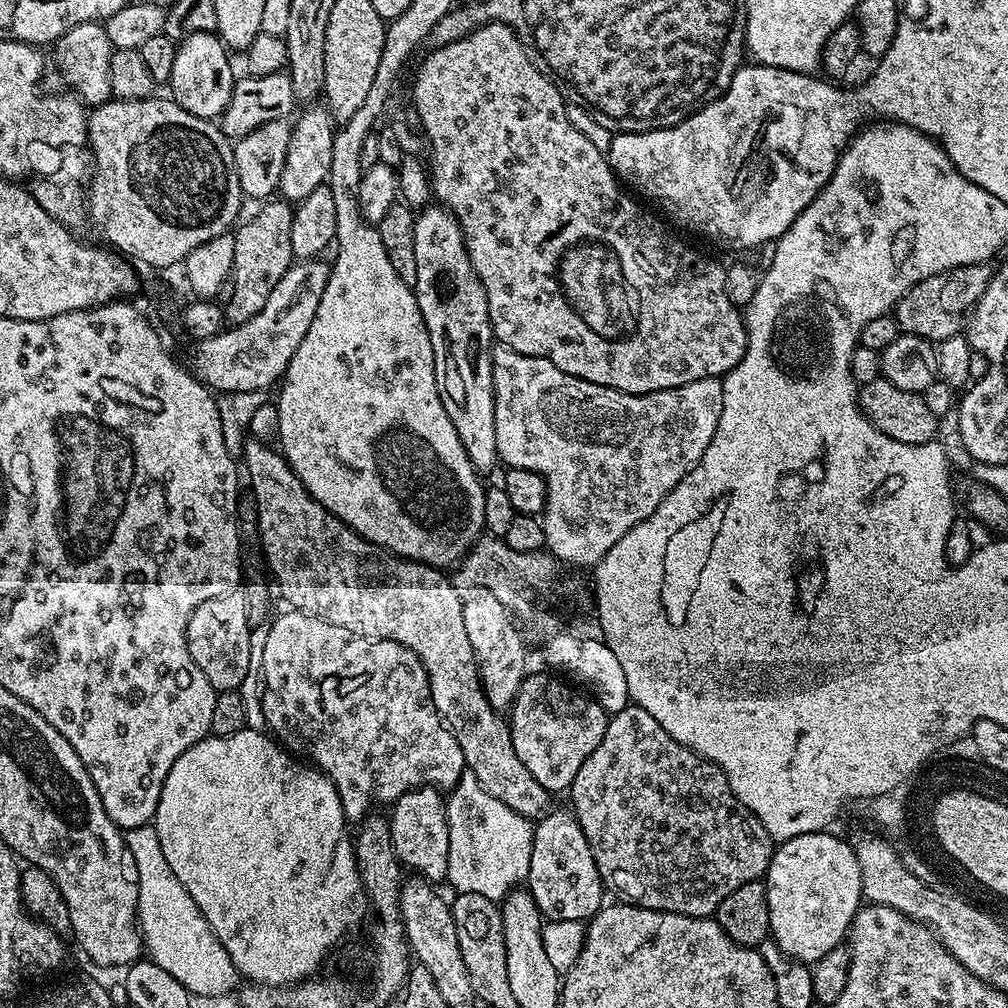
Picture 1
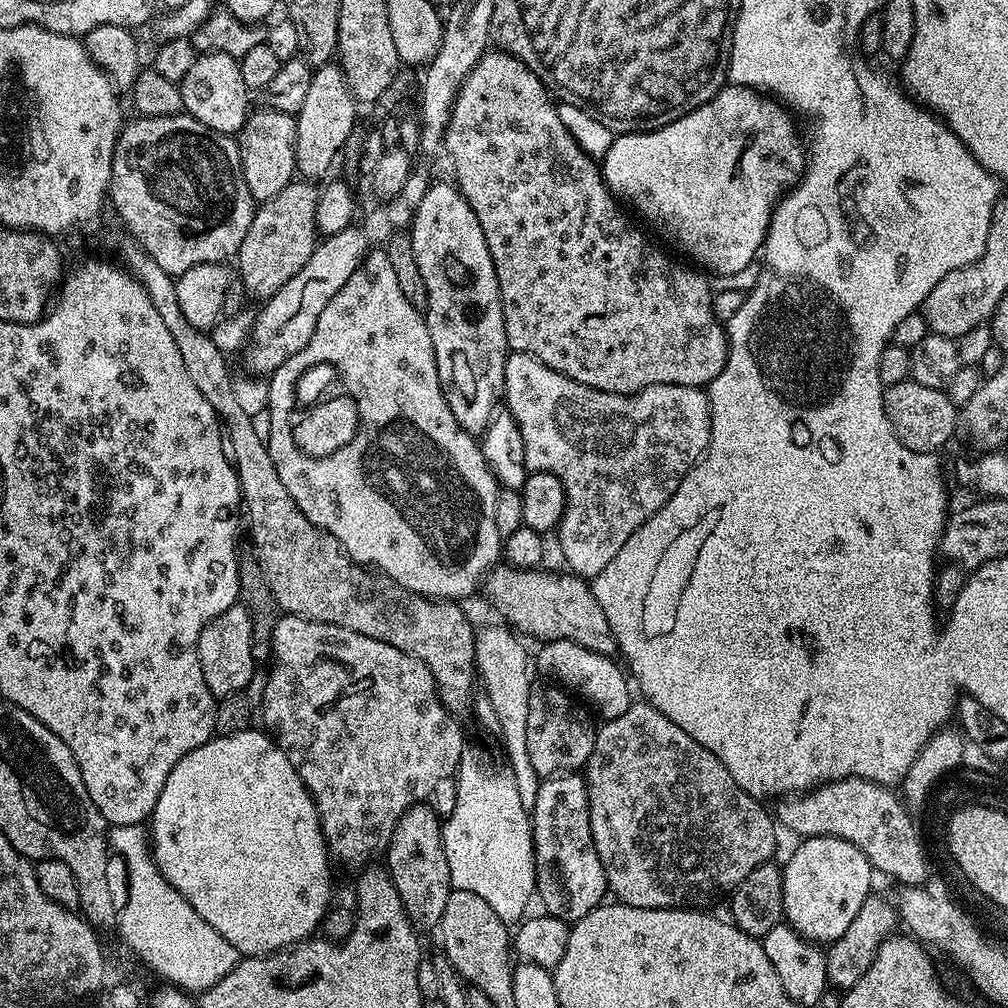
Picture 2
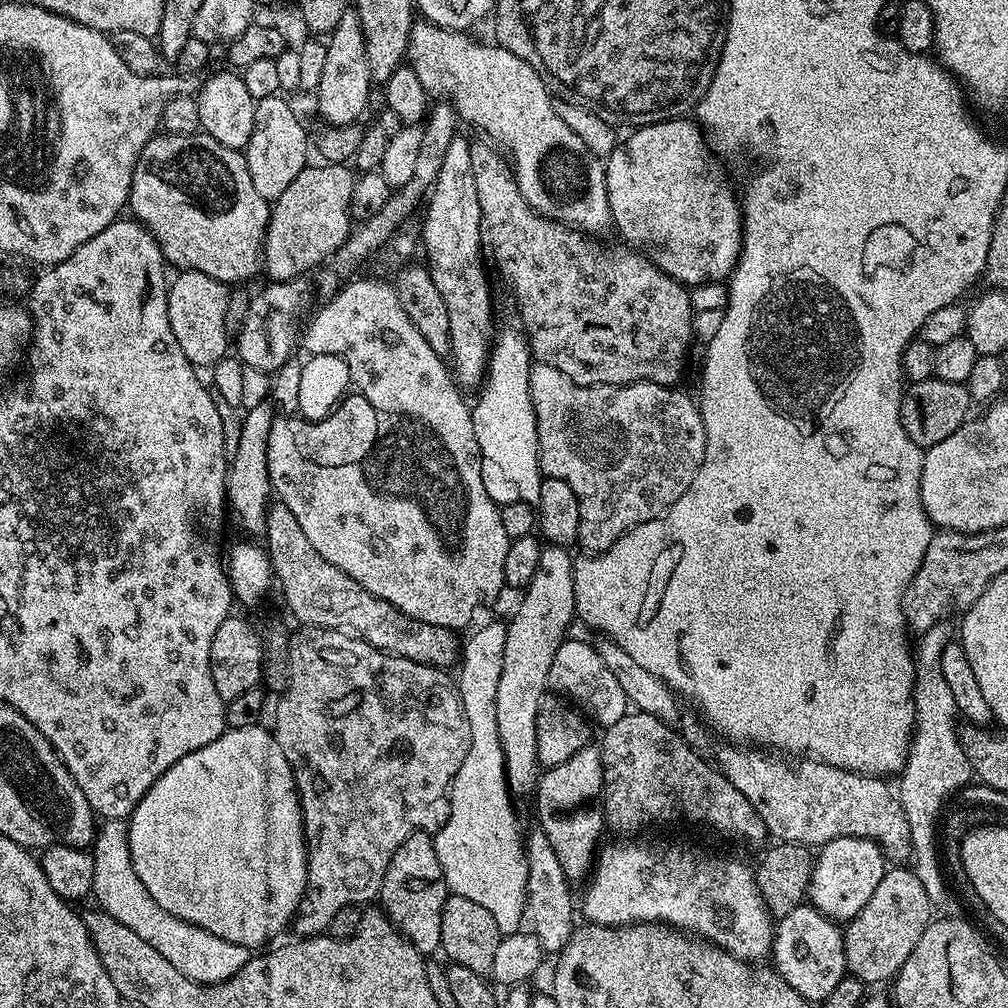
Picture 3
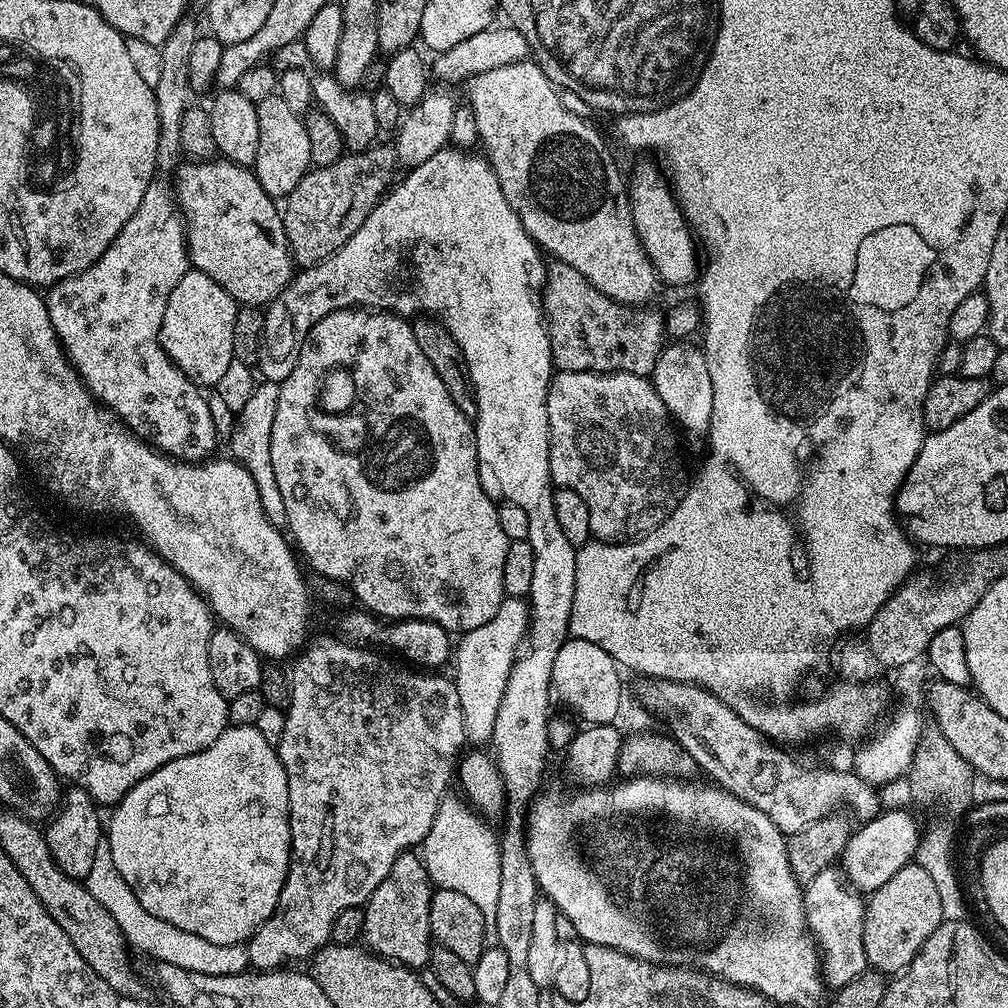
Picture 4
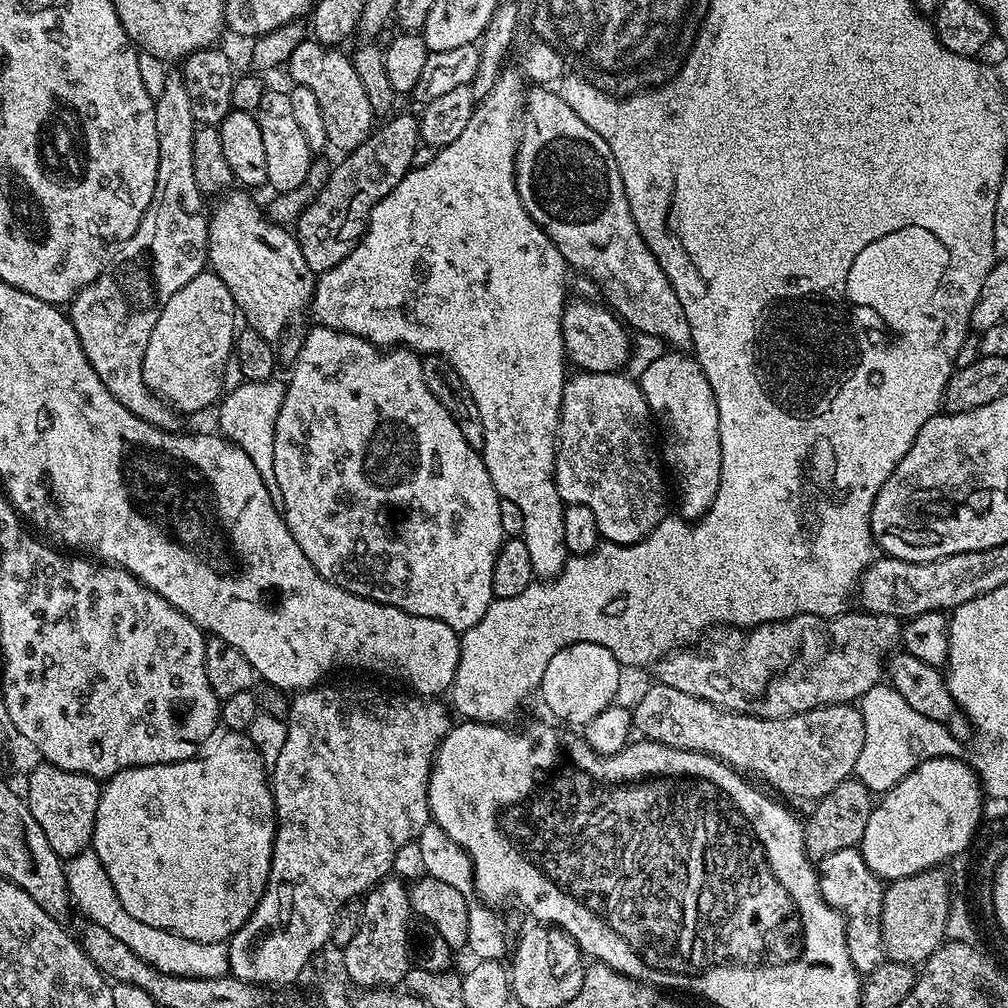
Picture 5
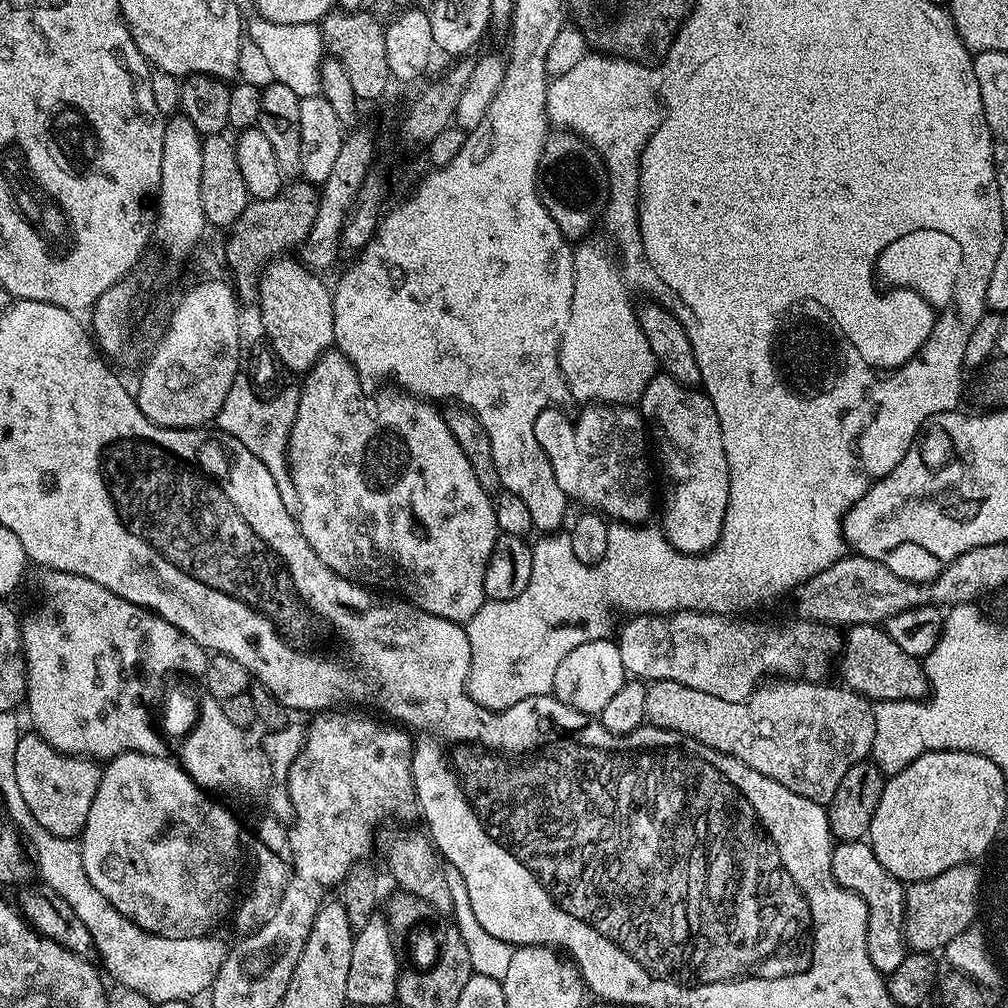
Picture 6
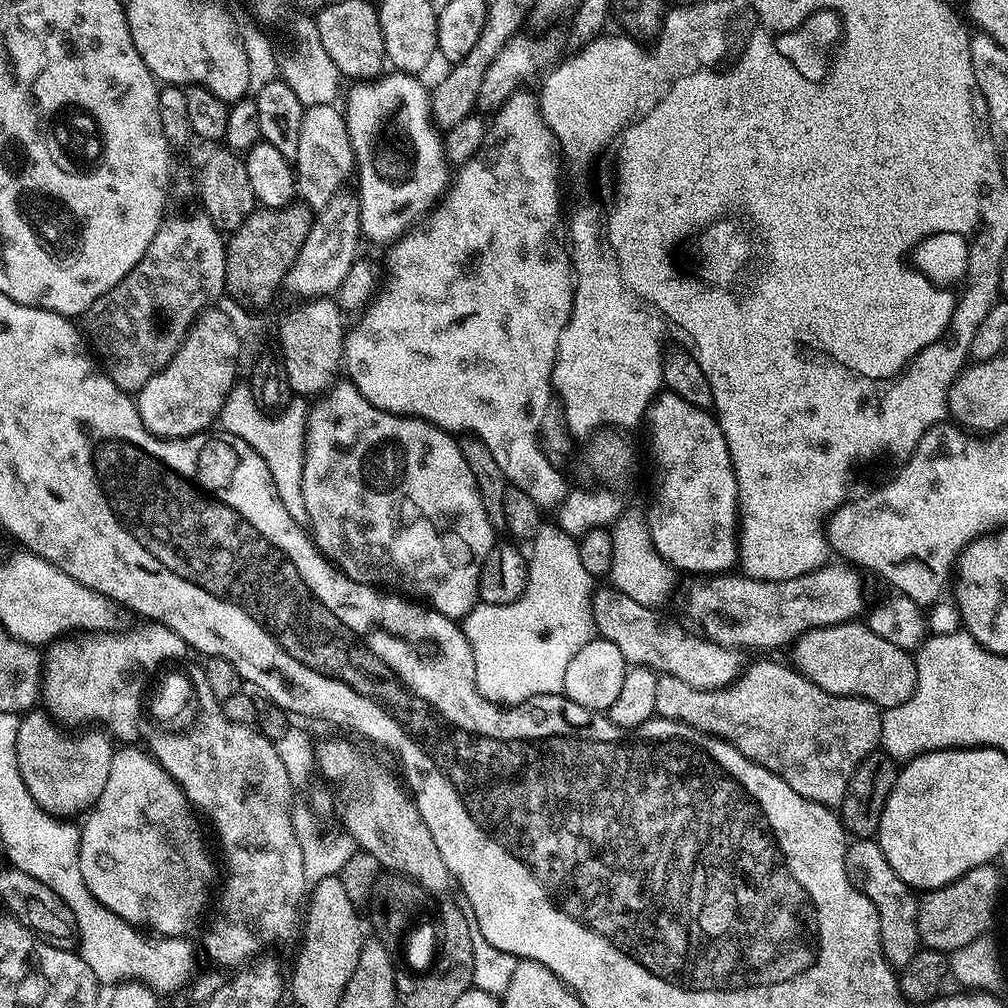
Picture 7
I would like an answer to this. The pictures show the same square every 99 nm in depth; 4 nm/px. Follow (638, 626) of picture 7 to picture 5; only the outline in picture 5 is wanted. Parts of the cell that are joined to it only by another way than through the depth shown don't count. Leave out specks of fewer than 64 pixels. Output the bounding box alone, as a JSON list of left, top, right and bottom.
[655,610,902,720]

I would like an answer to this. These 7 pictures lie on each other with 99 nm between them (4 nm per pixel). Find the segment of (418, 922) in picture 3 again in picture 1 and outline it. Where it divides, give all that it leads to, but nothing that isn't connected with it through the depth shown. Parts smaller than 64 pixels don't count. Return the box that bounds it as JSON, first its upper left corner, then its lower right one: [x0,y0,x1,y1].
[390,786,450,882]

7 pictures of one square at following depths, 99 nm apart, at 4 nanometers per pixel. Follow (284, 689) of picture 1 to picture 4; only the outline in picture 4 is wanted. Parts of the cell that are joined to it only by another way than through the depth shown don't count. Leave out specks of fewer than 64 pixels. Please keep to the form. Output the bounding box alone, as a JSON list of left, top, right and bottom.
[246,636,466,970]

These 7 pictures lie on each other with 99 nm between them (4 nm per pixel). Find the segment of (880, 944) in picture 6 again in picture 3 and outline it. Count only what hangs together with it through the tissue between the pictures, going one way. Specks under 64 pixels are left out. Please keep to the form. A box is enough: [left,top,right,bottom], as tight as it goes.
[771,903,846,1002]

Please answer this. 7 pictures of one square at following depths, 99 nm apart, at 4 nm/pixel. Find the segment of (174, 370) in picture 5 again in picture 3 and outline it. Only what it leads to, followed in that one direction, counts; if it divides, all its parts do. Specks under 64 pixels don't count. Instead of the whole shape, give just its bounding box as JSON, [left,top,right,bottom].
[168,270,230,366]

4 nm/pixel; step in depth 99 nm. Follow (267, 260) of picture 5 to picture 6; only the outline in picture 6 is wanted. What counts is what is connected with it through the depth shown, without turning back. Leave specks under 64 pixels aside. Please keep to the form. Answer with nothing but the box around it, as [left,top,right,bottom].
[259,258,334,374]

